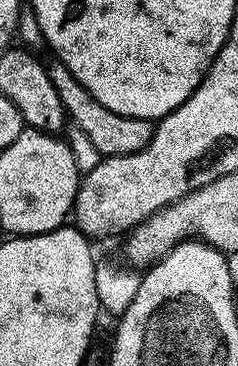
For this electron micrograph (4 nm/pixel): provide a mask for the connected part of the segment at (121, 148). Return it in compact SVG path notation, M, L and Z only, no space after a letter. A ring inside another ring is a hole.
M59 60L49 61L47 68L54 88L58 88L58 96L62 96L64 113L70 119L71 125L86 132L87 139L98 148L100 155L133 154L135 150L142 150L146 144L150 144L154 126L149 119L110 112L110 108L98 104L98 100L94 100L94 96L86 92L83 84L68 71L66 64L62 64Z

